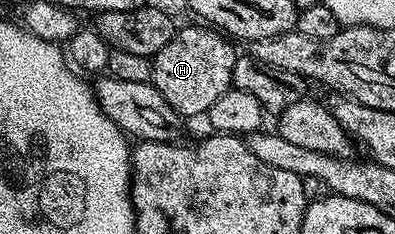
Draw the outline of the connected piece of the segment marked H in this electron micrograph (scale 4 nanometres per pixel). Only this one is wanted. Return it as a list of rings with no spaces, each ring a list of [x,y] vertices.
[[[193,24],[197,25],[189,25],[186,29],[178,28],[171,43],[167,43],[167,47],[163,47],[163,51],[159,51],[151,58],[153,63],[151,83],[157,88],[159,95],[163,95],[163,99],[167,99],[167,103],[171,103],[171,107],[181,119],[197,117],[200,113],[201,116],[208,114],[211,103],[215,103],[215,99],[219,99],[219,95],[223,95],[231,88],[235,63],[239,56],[238,50],[233,50],[234,42],[228,36],[222,35],[218,30],[206,27],[204,24]]]

